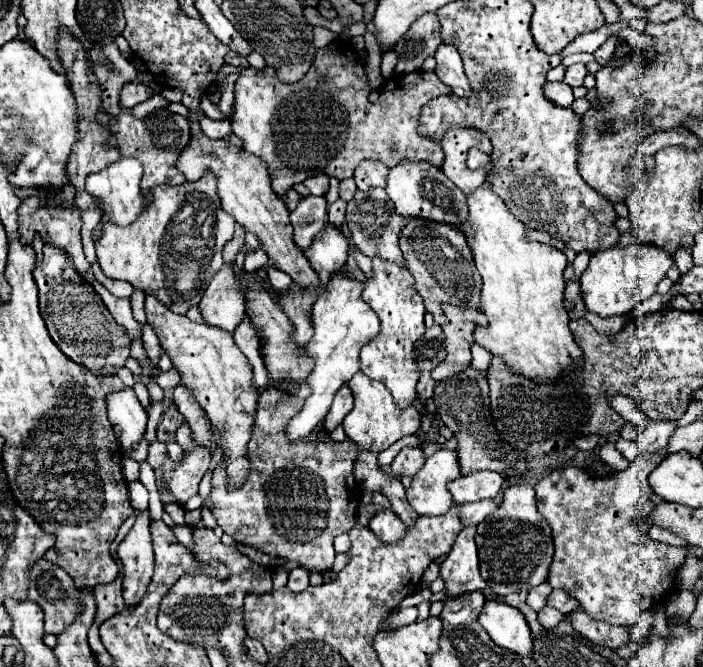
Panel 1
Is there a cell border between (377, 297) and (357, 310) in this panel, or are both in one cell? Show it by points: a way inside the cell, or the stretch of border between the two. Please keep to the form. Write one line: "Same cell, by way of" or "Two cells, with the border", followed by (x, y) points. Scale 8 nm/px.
Two cells, with the border (361, 372), (361, 350), (380, 334), (381, 329), (380, 318), (374, 313), (374, 310), (368, 303), (363, 300), (363, 282)

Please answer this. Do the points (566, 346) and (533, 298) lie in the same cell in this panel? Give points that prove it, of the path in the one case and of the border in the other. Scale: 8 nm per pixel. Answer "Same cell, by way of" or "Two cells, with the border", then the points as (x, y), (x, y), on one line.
Same cell, by way of (556, 319)

